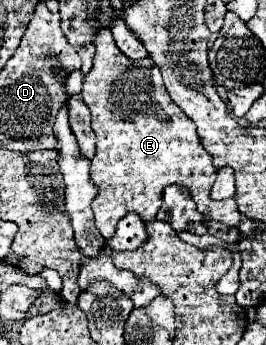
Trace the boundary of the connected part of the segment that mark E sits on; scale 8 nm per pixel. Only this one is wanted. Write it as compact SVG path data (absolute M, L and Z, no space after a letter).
M110 27L96 29L94 45L96 45L94 65L84 77L82 99L92 113L92 129L96 135L96 155L92 157L90 175L94 185L98 187L98 195L92 201L92 211L96 217L96 227L102 233L102 237L110 239L116 231L118 221L130 211L138 213L142 221L152 221L162 205L164 187L174 183L184 185L190 191L200 213L228 227L238 227L238 223L242 221L242 213L238 211L236 201L234 199L216 201L210 197L212 183L216 179L216 167L212 165L212 157L204 149L194 123L176 107L176 103L172 103L168 91L164 89L160 69L154 65L154 61L150 57L142 61L126 59L126 55L122 55L122 51L116 47Z

